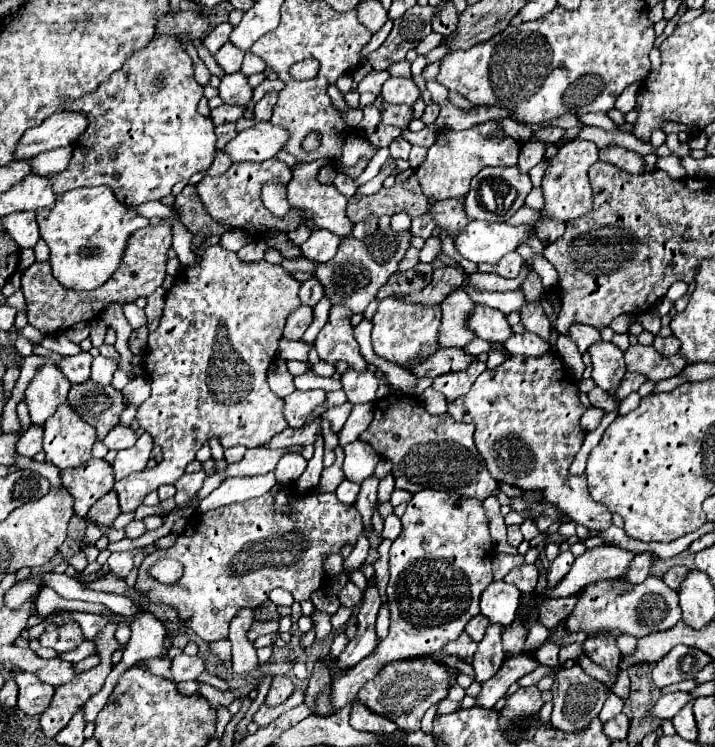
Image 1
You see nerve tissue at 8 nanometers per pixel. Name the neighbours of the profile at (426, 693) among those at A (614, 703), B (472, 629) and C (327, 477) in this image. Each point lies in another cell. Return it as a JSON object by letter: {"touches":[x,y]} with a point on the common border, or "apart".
{"A":"apart","B":"apart","C":"apart"}

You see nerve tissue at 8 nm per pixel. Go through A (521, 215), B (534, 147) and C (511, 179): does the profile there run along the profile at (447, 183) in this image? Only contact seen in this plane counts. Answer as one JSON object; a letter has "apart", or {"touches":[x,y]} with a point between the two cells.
{"A":"apart","B":{"touches":[519,153]},"C":{"touches":[482,169]}}

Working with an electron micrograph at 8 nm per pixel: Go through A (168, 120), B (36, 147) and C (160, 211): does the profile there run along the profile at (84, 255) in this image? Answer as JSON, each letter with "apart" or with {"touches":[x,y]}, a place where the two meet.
{"A":{"touches":[100,185]},"B":"apart","C":{"touches":[140,215]}}

